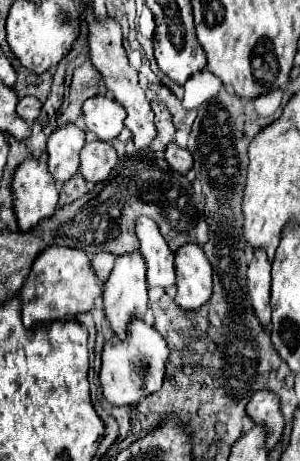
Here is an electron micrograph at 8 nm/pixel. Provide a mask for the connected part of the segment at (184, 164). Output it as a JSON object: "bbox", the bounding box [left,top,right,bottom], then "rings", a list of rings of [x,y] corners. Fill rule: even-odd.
{"bbox":[164,143,192,175],"rings":[[[170,143],[170,145],[166,147],[164,157],[166,157],[168,165],[170,165],[174,171],[182,173],[182,175],[186,175],[186,173],[192,169],[192,155],[190,155],[190,151],[178,147],[176,143]]]}

